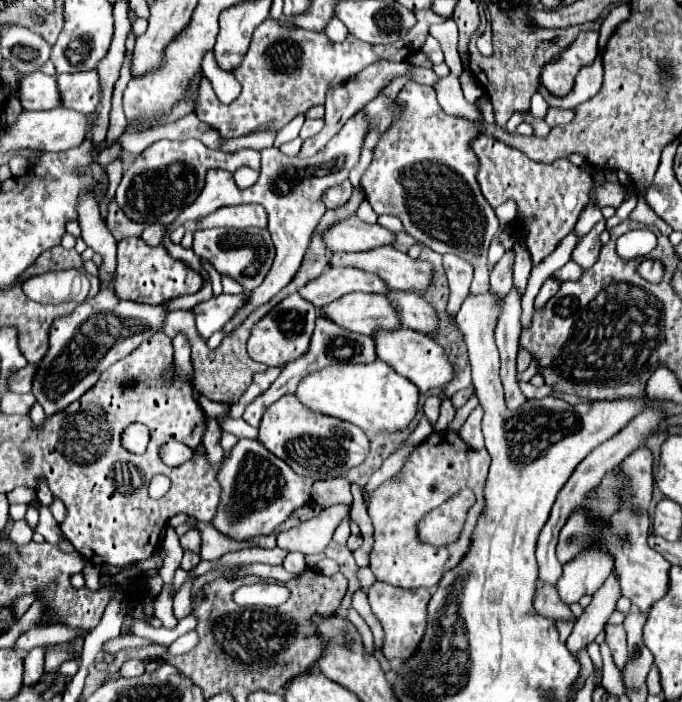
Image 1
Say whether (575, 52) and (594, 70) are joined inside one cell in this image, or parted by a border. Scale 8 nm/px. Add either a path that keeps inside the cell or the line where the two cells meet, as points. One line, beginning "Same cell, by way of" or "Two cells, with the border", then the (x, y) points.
Two cells, with the border (540, 83), (543, 83), (543, 86), (554, 97), (566, 96), (573, 89), (577, 72), (582, 67), (587, 66), (587, 64), (591, 64), (600, 53)

